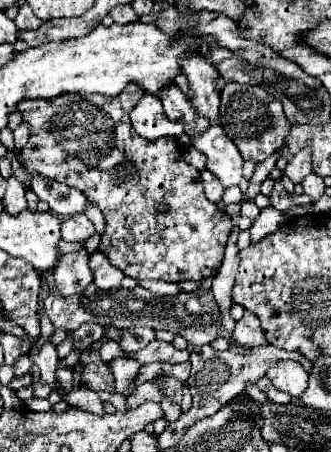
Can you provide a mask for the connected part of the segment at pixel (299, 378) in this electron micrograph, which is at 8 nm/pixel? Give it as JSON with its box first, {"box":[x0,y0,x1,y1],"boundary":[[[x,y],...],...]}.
{"box":[267,362,309,398],"boundary":[[[279,362],[277,366],[271,366],[267,372],[269,380],[283,392],[287,392],[293,398],[299,398],[303,390],[307,390],[307,378],[309,374],[303,370],[299,362]]]}

